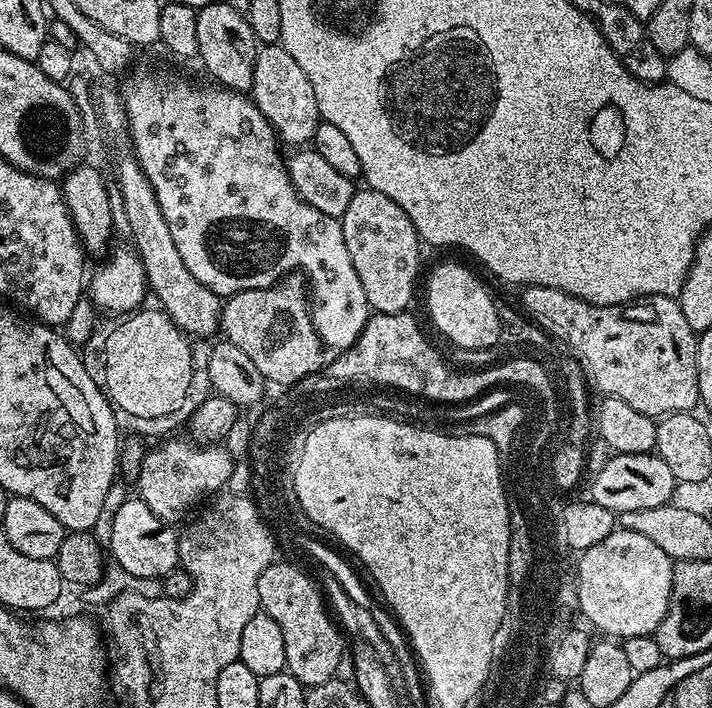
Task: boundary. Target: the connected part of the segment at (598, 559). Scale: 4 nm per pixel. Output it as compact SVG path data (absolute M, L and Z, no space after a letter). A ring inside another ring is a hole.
M617 530L612 532L611 535L606 538L602 538L602 542L598 542L594 546L590 546L585 552L579 553L578 560L580 560L580 564L577 563L575 565L575 572L578 602L580 604L578 612L581 617L584 615L585 618L588 619L598 631L605 632L603 635L608 638L651 636L655 633L657 626L662 622L662 618L666 614L668 603L670 602L670 594L672 593L672 566L674 560L667 556L661 547L656 546L654 542L652 542L649 538L646 538L643 534Z

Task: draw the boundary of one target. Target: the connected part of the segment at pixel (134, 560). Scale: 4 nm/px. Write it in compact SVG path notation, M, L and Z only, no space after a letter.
M141 498L128 501L125 499L112 518L111 559L113 556L120 563L122 571L129 572L132 576L141 576L144 580L151 576L164 576L175 570L176 563L180 560L180 552L182 556L182 544L174 528L160 520Z

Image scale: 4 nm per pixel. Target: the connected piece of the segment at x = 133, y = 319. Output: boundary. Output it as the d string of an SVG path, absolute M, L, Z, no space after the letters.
M136 310L127 318L121 320L124 321L109 334L108 341L104 344L104 380L102 376L102 384L106 389L106 395L113 405L122 407L124 410L130 410L131 414L136 414L140 419L155 422L158 418L168 418L168 410L176 408L176 405L180 404L181 396L184 396L184 389L189 388L194 383L194 376L192 376L192 348L188 345L188 342L190 342L189 337L180 331L180 328L171 320L168 313L163 310L156 310L156 312L139 312L139 310Z

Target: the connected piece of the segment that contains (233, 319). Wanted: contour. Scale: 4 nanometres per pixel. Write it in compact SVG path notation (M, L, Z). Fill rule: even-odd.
M288 274L279 282L271 284L268 288L251 288L245 292L237 292L229 296L222 304L222 332L225 332L227 343L238 346L250 362L264 375L265 381L276 384L293 386L307 376L321 371L326 364L324 352L326 345L316 333L312 321L312 309L309 297L306 295L306 280L300 274Z

